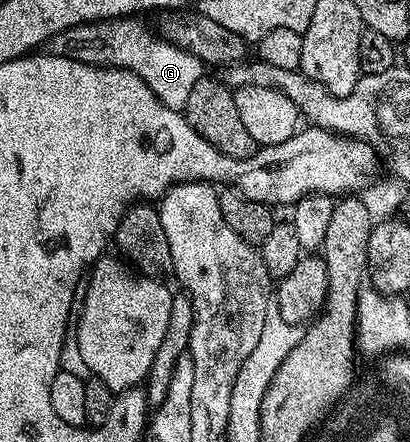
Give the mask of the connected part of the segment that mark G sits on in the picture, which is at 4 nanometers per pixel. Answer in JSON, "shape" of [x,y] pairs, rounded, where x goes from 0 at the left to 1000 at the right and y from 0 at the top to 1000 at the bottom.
{"shape":[[[283,43],[283,113],[268,120],[268,136],[276,149],[315,156],[344,174],[398,238],[432,251],[446,249],[483,172],[483,131],[471,120],[439,111],[407,81],[390,77],[388,84],[376,68],[359,66],[341,43]]]}

